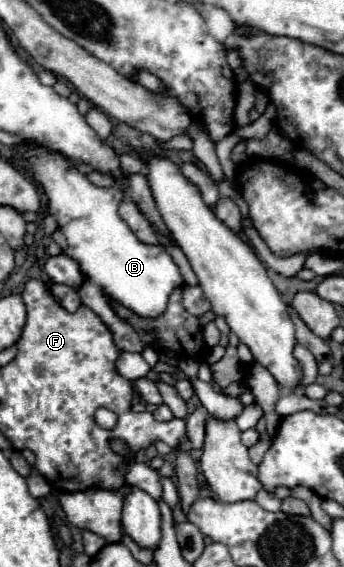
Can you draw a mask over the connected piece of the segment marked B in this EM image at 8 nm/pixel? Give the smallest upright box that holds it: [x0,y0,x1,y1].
[24,143,184,353]

